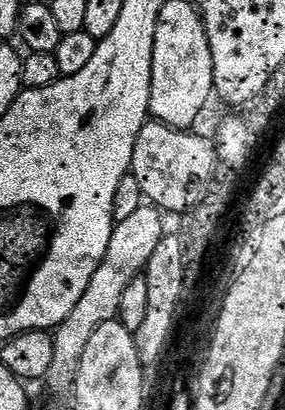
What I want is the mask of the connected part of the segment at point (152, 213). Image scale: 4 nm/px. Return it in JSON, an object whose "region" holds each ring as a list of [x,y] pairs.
{"region":[[[151,204],[143,205],[130,211],[121,222],[119,219],[113,225],[110,244],[104,257],[96,266],[86,292],[70,312],[72,322],[95,322],[98,326],[119,315],[124,289],[139,275],[136,274],[139,270],[141,273],[147,267],[161,238],[166,234],[166,230],[157,224],[159,216],[162,216],[161,211]]]}

